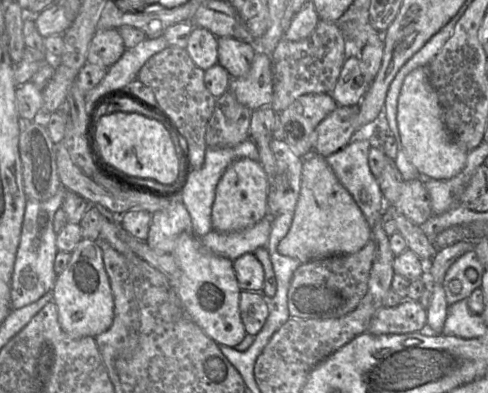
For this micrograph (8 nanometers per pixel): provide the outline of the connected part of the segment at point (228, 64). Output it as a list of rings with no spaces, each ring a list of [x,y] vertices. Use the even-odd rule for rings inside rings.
[[[233,37],[218,38],[218,63],[229,73],[231,79],[245,76],[257,53],[255,44]]]

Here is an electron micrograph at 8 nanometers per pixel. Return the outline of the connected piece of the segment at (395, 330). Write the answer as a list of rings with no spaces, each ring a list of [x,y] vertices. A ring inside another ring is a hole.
[[[403,300],[396,307],[381,307],[372,317],[367,333],[408,334],[426,330],[427,311],[419,301]]]

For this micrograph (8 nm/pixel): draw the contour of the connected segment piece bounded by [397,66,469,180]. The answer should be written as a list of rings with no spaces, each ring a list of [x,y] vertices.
[[[427,66],[416,68],[405,77],[398,98],[397,124],[406,156],[421,177],[447,180],[463,170],[469,152],[452,140],[444,126],[440,103],[430,83]]]

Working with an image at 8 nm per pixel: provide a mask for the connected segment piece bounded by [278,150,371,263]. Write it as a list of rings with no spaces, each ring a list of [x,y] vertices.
[[[312,150],[303,157],[301,186],[288,233],[278,244],[278,252],[306,263],[361,250],[371,239],[371,229],[355,200],[339,182],[327,160]]]

